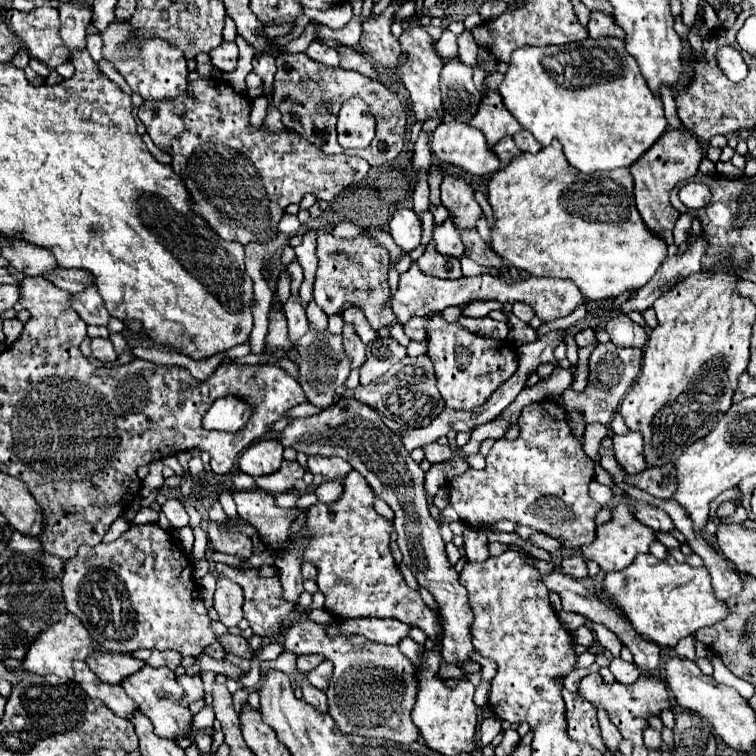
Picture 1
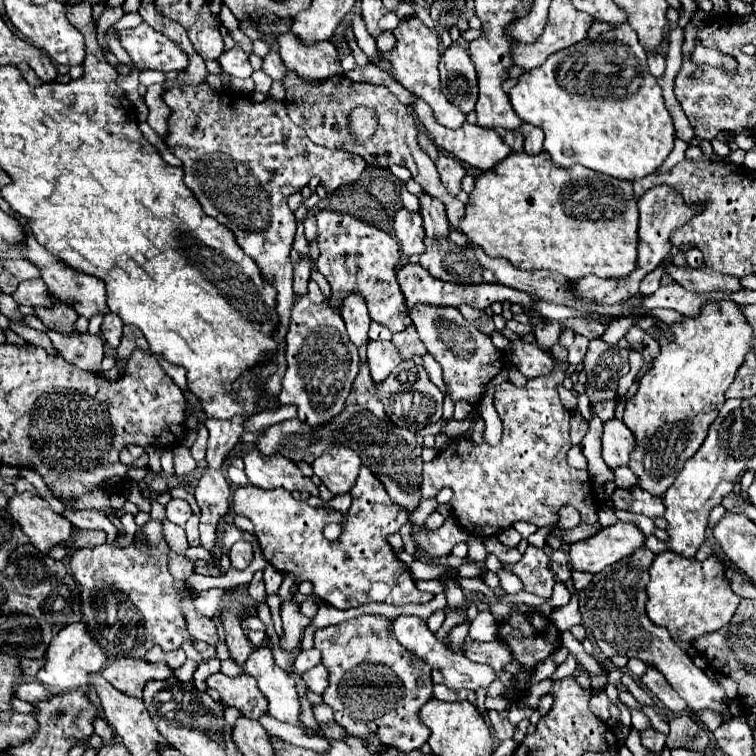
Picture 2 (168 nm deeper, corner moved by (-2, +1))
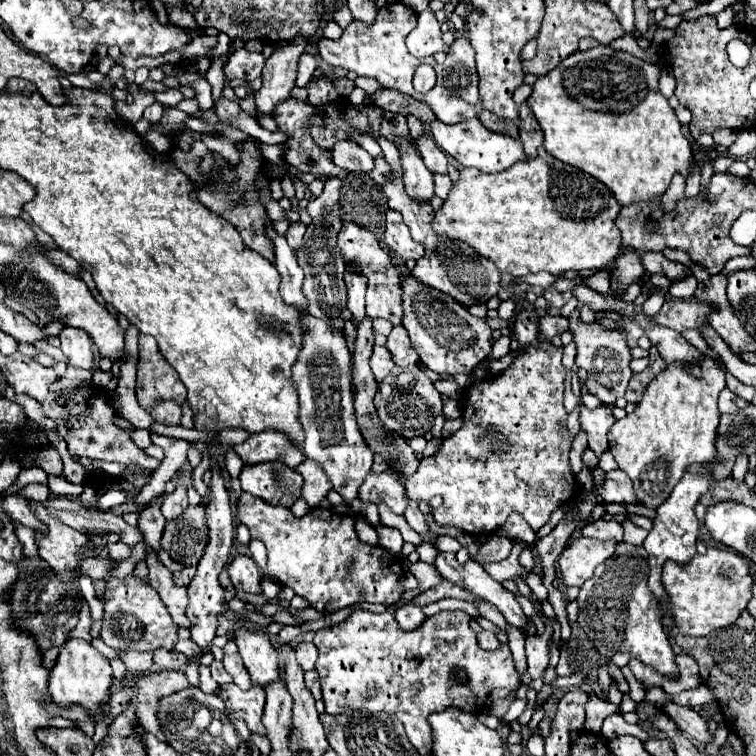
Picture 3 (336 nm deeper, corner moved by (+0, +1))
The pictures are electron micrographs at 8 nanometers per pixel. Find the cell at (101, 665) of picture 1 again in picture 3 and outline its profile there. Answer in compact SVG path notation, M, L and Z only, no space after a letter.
M161 671L161 673L147 673L141 677L133 677L131 685L135 687L137 695L131 701L131 707L137 709L137 717L139 723L155 737L165 739L161 727L159 727L159 719L153 711L157 711L157 705L163 697L173 695L181 689L189 687L189 681L185 677L185 673L179 671Z

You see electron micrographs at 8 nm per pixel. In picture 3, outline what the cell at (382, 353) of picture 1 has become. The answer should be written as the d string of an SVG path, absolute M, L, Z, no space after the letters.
M375 345L373 347L373 357L371 357L371 371L375 375L375 381L381 383L389 371L393 369L393 359L391 359L391 353L387 347L381 347L381 345Z

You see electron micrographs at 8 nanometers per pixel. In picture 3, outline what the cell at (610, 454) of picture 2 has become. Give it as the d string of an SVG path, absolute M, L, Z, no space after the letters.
M581 405L581 409L579 409L579 423L581 423L581 429L587 433L589 449L597 457L601 457L603 451L609 449L607 433L609 433L611 425L615 423L615 417L613 417L611 407L587 409L585 405Z

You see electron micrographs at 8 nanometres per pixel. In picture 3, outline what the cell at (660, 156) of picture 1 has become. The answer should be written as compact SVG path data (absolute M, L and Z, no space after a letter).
M625 251L617 261L615 261L615 273L611 279L611 287L615 291L627 289L631 283L639 281L641 275L645 273L645 269L641 269L641 261L637 257L637 251Z

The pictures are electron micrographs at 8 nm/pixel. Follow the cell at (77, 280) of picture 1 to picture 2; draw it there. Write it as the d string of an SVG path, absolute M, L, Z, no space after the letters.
M11 259L11 261L5 261L3 267L7 271L11 271L19 281L25 281L25 279L41 279L39 267L35 267L27 259Z

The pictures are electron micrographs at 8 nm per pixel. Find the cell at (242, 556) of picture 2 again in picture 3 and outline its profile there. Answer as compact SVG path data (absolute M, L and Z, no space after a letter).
M239 555L227 565L229 577L237 591L261 595L261 571L251 557Z

